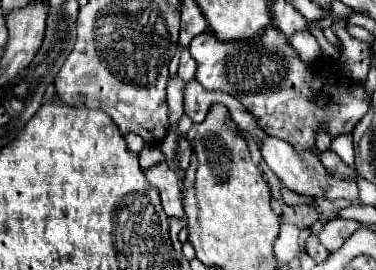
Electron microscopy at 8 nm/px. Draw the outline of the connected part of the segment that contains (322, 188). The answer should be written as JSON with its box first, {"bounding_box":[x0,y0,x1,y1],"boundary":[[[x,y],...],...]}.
{"bounding_box":[260,136,360,204],"boundary":[[[268,136],[262,144],[260,144],[260,152],[262,158],[266,160],[266,164],[272,168],[272,172],[282,180],[282,184],[298,194],[306,194],[312,196],[316,200],[336,200],[336,198],[348,198],[354,204],[360,204],[358,200],[358,186],[356,182],[348,182],[348,180],[340,180],[334,174],[330,174],[324,164],[316,158],[314,152],[302,150],[298,152],[292,144],[288,144],[286,140]]]}

